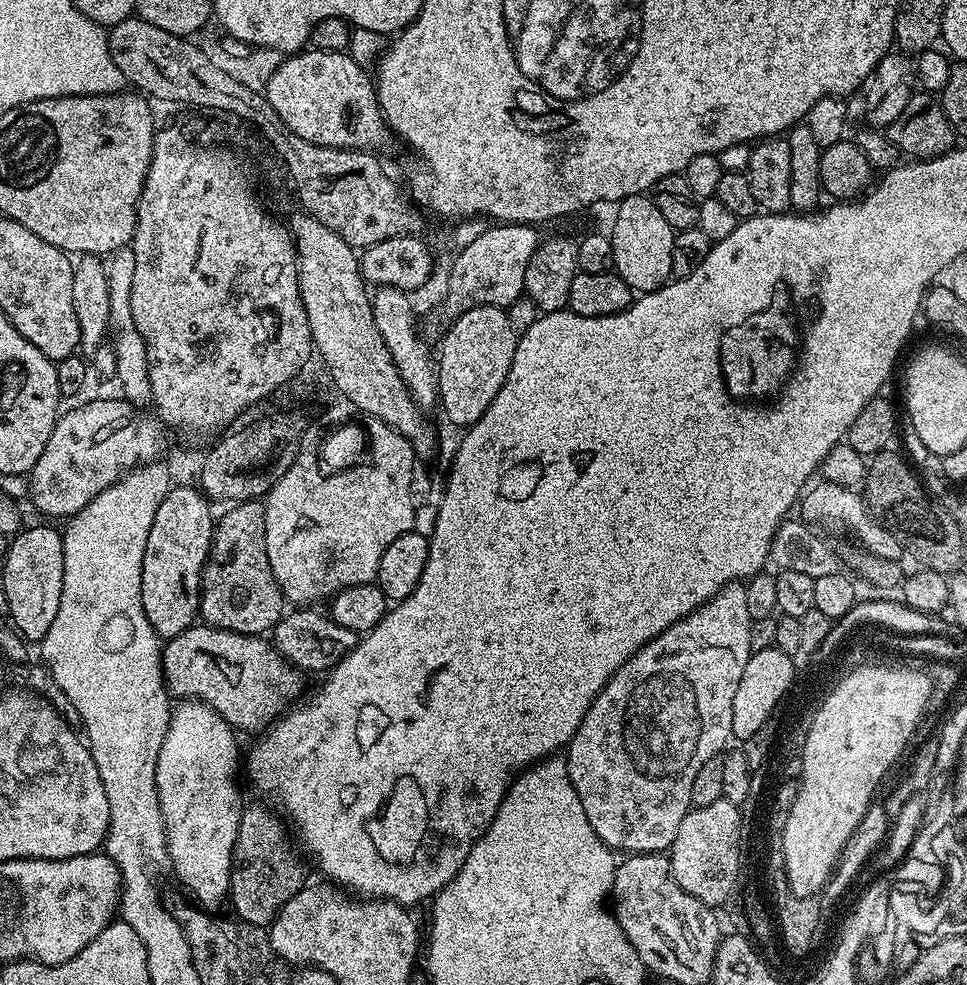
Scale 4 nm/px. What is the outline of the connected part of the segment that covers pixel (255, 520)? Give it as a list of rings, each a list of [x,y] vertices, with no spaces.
[[[259,499],[237,503],[224,517],[217,519],[212,533],[212,551],[204,566],[204,579],[200,586],[200,611],[203,623],[214,628],[230,630],[247,636],[271,633],[286,612],[284,592],[274,578],[270,558],[266,550],[266,514]]]

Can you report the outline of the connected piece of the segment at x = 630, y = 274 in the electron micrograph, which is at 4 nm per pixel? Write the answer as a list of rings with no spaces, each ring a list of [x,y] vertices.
[[[651,195],[628,196],[615,205],[616,217],[612,220],[612,263],[616,275],[621,276],[633,290],[643,294],[655,292],[672,276],[672,251],[676,232],[662,218],[658,206],[654,206]]]

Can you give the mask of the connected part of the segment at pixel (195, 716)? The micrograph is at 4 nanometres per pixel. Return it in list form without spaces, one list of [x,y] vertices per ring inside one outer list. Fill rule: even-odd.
[[[191,698],[185,699],[173,709],[155,770],[171,869],[210,912],[217,911],[222,902],[228,878],[228,861],[236,847],[238,826],[241,824],[244,809],[244,801],[242,802],[236,780],[238,768],[240,766],[241,769],[242,766],[242,750],[240,752],[235,735],[237,736],[235,729],[222,719],[211,705]]]

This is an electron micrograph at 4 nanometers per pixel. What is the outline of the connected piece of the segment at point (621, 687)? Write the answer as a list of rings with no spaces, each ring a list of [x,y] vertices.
[[[737,582],[728,585],[727,588],[722,588],[717,596],[710,598],[700,608],[695,608],[691,614],[683,616],[666,630],[662,630],[662,634],[658,634],[646,646],[637,650],[608,679],[608,685],[596,695],[586,718],[582,718],[574,738],[568,743],[566,749],[568,777],[574,790],[578,790],[578,798],[582,798],[582,810],[586,810],[586,818],[590,818],[590,826],[594,826],[594,834],[598,834],[598,838],[602,838],[602,842],[608,848],[619,850],[624,854],[667,853],[675,840],[678,826],[682,825],[682,820],[686,818],[689,809],[692,808],[690,790],[694,790],[694,777],[697,776],[698,770],[702,770],[702,766],[706,766],[706,762],[717,759],[729,747],[729,745],[727,746],[728,740],[733,739],[734,693],[738,691],[742,670],[746,670],[746,662],[753,653],[750,646],[750,626],[754,613],[752,613],[751,606],[748,605],[748,592],[744,587],[743,583]]]

